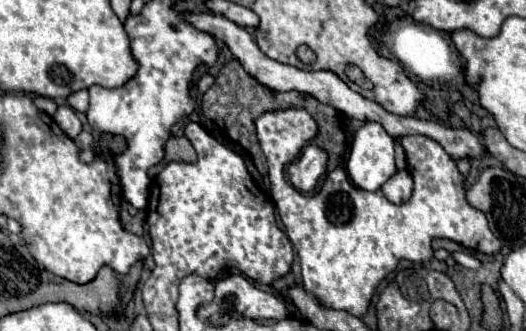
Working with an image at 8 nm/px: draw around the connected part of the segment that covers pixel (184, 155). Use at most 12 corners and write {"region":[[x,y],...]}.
{"region":[[171,137],[165,161],[195,163],[197,153],[187,137]]}

